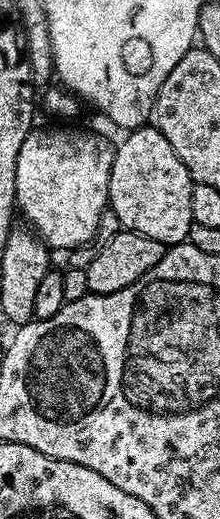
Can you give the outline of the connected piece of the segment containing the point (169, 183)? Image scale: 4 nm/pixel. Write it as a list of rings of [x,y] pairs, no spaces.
[[[153,126],[128,131],[114,149],[112,174],[109,178],[109,208],[117,214],[120,225],[128,232],[157,238],[168,246],[182,244],[188,239],[192,224],[189,198],[192,178],[189,170],[173,154],[173,146],[165,142]]]

